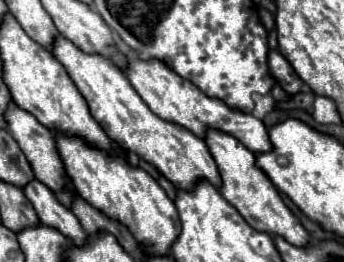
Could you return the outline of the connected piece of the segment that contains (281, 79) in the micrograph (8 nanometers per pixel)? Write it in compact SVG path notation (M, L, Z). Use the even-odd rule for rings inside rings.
M270 51L268 55L268 67L272 77L276 79L276 83L290 95L300 91L302 79L296 75L296 71L292 69L292 65L286 61L286 57L280 51Z

